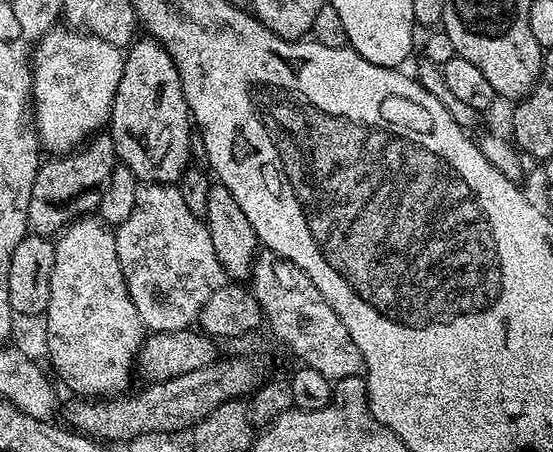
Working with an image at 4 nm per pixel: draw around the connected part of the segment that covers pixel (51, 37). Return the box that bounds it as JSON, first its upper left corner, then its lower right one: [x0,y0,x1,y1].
[31,27,124,154]

